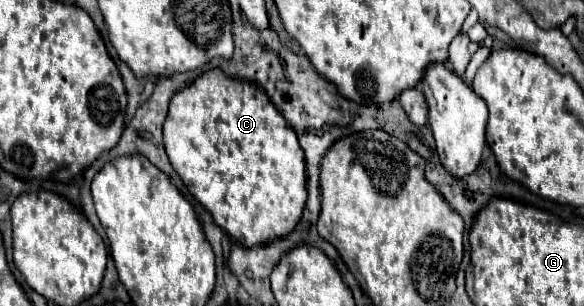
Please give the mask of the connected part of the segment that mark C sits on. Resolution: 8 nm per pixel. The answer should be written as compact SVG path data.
M209 69L173 95L163 125L163 139L169 161L187 189L211 213L213 223L239 245L267 245L295 229L307 201L305 155L293 127L281 117L263 89L249 81L229 79L221 69Z

